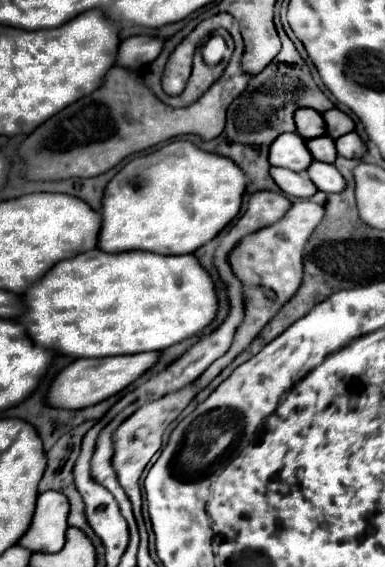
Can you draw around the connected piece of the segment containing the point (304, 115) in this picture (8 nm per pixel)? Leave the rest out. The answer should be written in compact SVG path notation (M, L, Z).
M301 108L301 110L297 110L295 124L297 124L297 132L305 140L319 138L325 132L325 120L323 120L323 116L317 110L313 110L313 108Z

